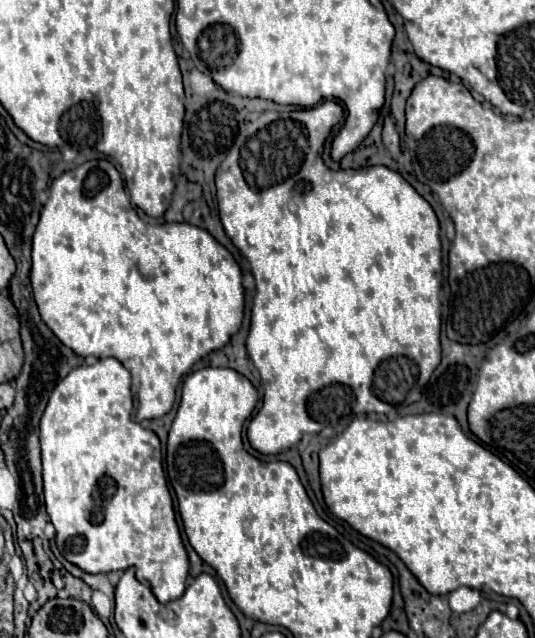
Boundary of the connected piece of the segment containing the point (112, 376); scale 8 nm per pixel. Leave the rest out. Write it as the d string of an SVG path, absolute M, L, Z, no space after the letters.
M115 358L97 360L93 366L79 366L57 384L41 416L39 432L45 506L57 530L57 548L71 564L89 574L107 574L133 566L141 580L149 582L147 586L151 586L155 598L165 604L185 592L189 560L163 476L159 438L155 432L133 422L131 412L131 374Z

